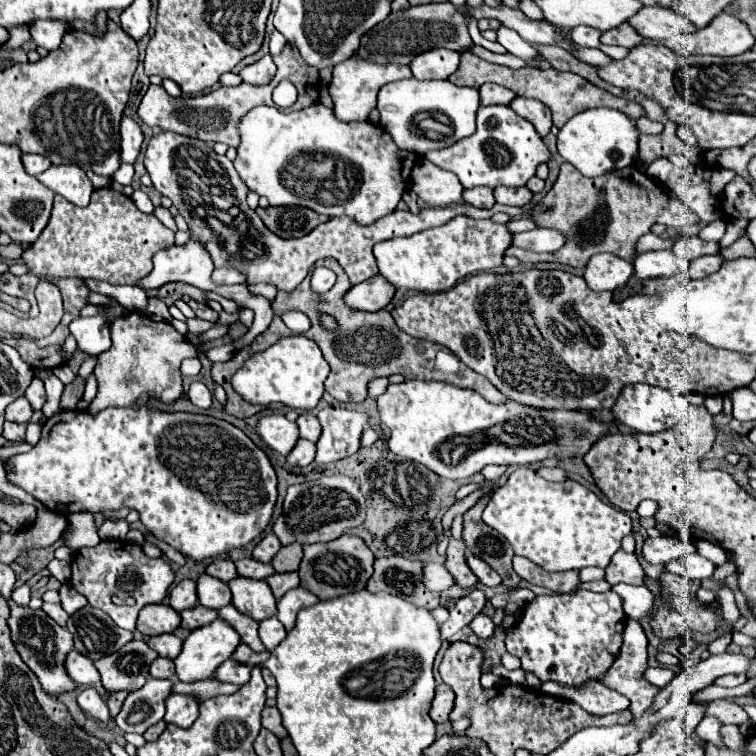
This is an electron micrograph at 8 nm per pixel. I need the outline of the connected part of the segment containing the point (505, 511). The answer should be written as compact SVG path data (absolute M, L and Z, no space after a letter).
M529 467L515 469L507 483L491 495L489 505L483 511L483 521L507 537L515 549L515 555L531 559L545 571L579 571L589 565L605 569L613 553L621 549L621 539L631 533L631 517L625 515L625 511L615 509L613 505L605 505L595 493L575 483L573 479L567 479L565 483L549 483Z

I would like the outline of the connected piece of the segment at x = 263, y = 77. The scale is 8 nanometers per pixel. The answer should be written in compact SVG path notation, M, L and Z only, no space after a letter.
M265 55L263 59L259 59L257 63L241 69L241 79L245 83L251 83L251 85L265 85L273 79L275 75L275 63L271 59L271 55Z

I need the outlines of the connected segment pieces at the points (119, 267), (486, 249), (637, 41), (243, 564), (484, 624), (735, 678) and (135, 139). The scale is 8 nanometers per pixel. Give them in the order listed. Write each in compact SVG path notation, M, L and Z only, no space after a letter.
M105 187L93 193L91 203L87 207L77 207L69 203L65 197L55 195L49 225L43 229L41 237L29 249L23 251L21 259L29 265L31 273L37 273L37 275L99 279L99 281L109 281L113 285L137 285L153 269L153 261L151 261L153 255L159 249L167 249L171 245L175 245L175 233L171 229L161 225L161 221L155 215L141 213L135 207L135 203L123 193L111 187Z
M455 217L451 221L447 221L445 225L433 227L433 229L425 229L419 231L411 237L401 237L401 239L389 239L389 241L381 241L375 245L375 259L379 265L381 275L395 285L397 289L411 289L411 291L419 291L419 293L435 293L435 291L447 291L451 287L457 285L459 279L465 279L467 275L479 273L479 271L489 271L489 269L497 269L503 265L503 257L505 251L513 245L513 233L507 229L507 225L499 225L493 223L491 219L469 219L469 217Z
M623 23L623 25L615 27L615 29L605 31L605 33L601 35L601 41L603 41L605 45L621 45L621 47L631 49L631 47L641 45L643 37L637 35L635 29L633 29L629 23Z
M245 557L245 559L239 559L235 561L235 567L237 567L237 573L241 577L249 577L249 579L267 579L269 575L273 575L273 565L269 563L261 563L253 557Z
M481 613L471 621L469 627L473 629L473 633L475 633L479 639L489 639L489 637L493 635L493 631L495 631L495 625L493 625L491 617L489 617L489 615L481 615Z
M739 673L739 675L725 675L725 677L719 677L715 683L721 685L721 687L737 687L741 683L747 681L747 675L745 673Z
M123 117L121 121L121 161L135 163L141 143L143 143L143 131L139 123L131 117Z

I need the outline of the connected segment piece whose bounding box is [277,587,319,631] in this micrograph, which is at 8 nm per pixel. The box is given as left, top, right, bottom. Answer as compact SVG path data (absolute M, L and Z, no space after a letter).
M297 587L297 589L293 589L293 591L287 591L277 603L277 609L279 609L279 613L277 613L277 619L283 623L283 627L287 629L287 631L291 631L293 627L295 627L295 617L297 617L297 613L301 611L301 609L305 609L305 607L311 607L311 605L315 605L319 599L313 595L313 593L309 593L307 589L301 589L301 587Z

